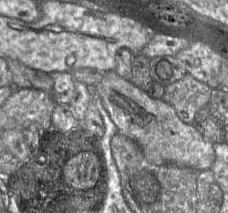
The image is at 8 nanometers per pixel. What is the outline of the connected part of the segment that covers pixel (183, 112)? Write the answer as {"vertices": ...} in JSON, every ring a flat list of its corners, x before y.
{"vertices":[[186,73,178,81,165,86,163,100,172,105,178,117,193,124,196,113,209,103,212,89]]}

